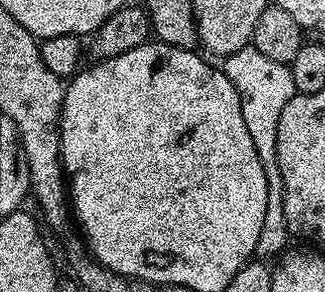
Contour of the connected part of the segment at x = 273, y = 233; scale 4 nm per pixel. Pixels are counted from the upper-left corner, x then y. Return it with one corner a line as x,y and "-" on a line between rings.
251,44
228,55
224,62
224,72
231,84
235,84
235,92
239,92
239,104
243,108
247,132
255,143
255,152
259,152
259,160
263,160
263,176
267,176
267,212
263,216
259,241
255,244
255,255
260,261
269,264
280,259
290,249
291,235
287,228
287,216
283,213
283,176
279,172
279,156
275,156
275,140
279,136
279,116
283,108
287,108
287,100
291,100
297,93
295,80
288,66
263,56
263,52

